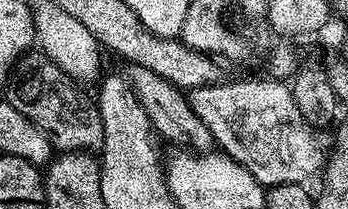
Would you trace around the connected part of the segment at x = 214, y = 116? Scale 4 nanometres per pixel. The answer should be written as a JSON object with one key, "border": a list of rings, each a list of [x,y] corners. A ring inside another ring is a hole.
{"border":[[[247,78],[244,82],[227,82],[220,80],[211,85],[192,89],[189,101],[193,112],[209,128],[214,145],[226,157],[232,158],[258,180],[260,186],[270,188],[286,182],[306,183],[320,173],[329,157],[329,138],[323,135],[310,122],[305,120],[290,85],[286,81],[274,82],[271,78]]]}

